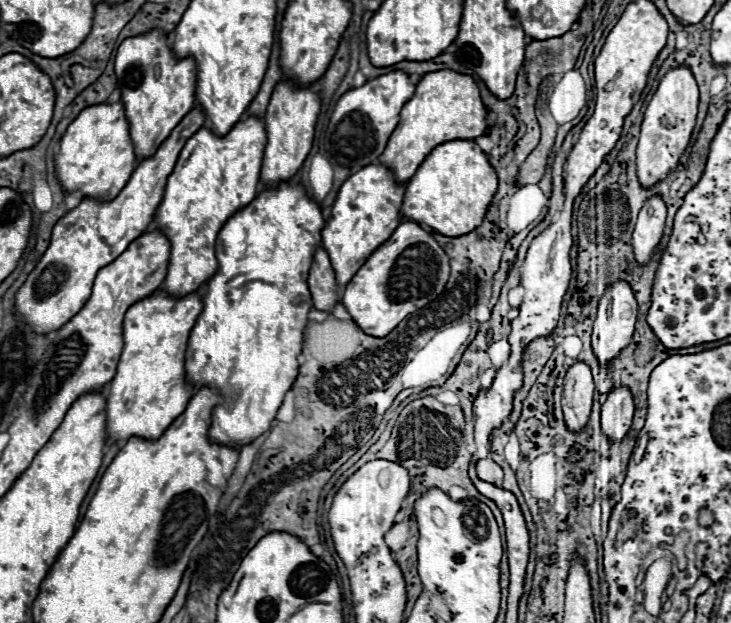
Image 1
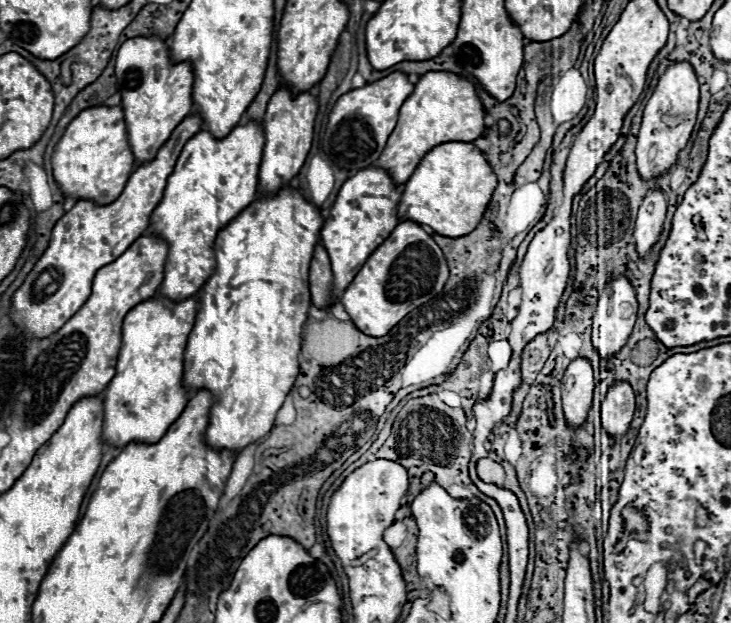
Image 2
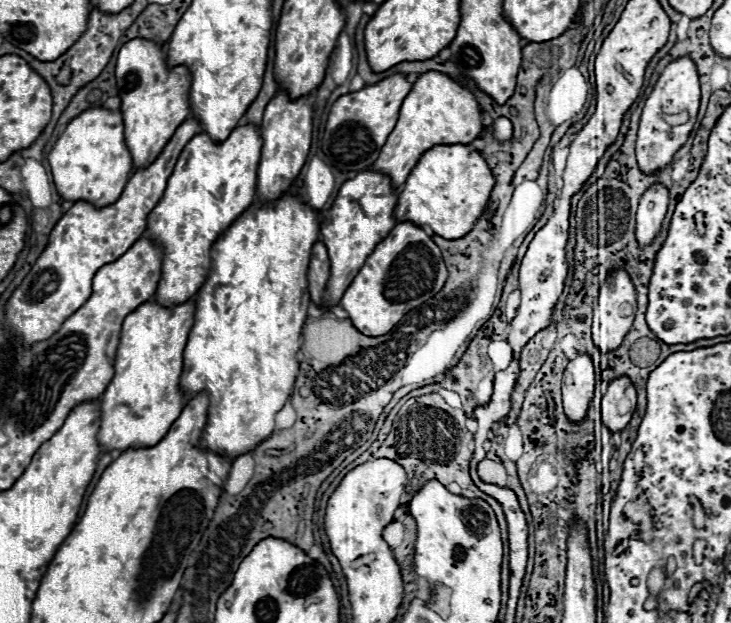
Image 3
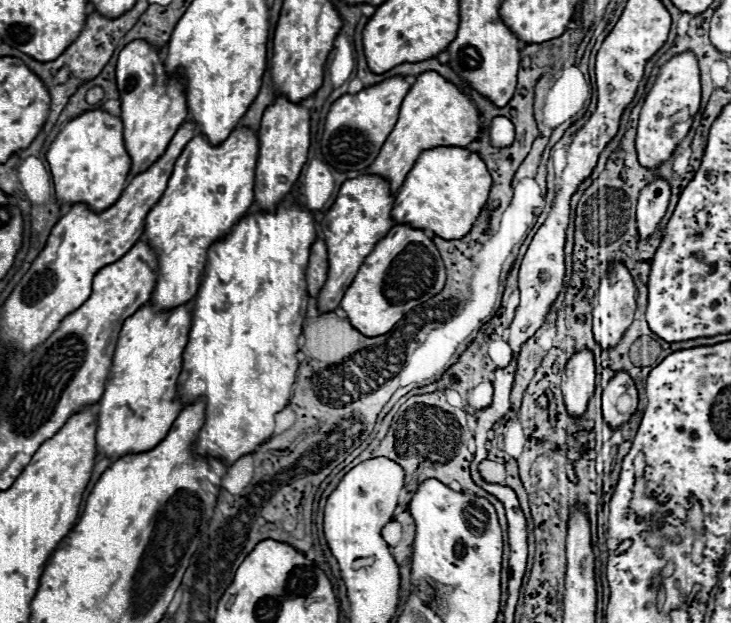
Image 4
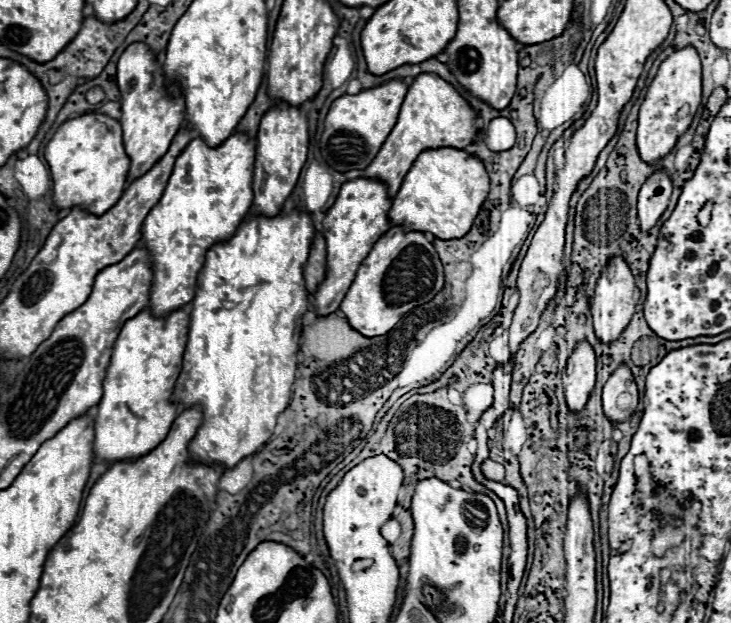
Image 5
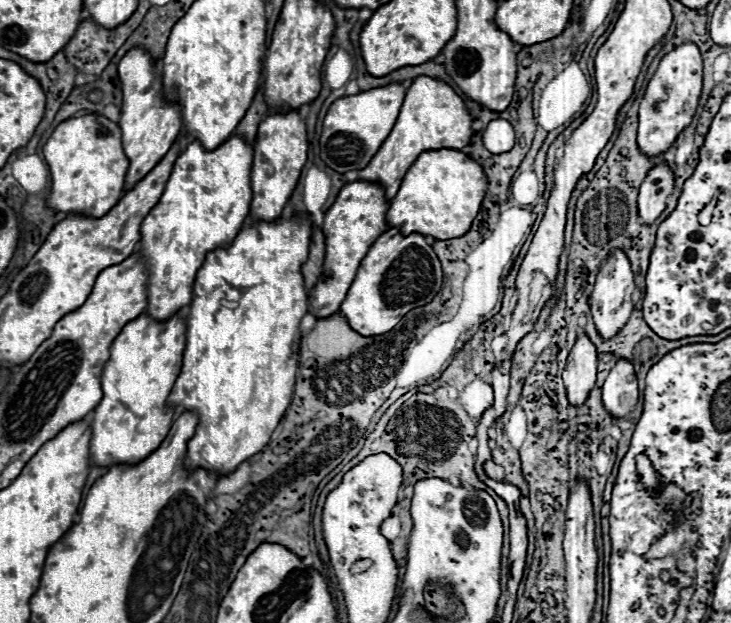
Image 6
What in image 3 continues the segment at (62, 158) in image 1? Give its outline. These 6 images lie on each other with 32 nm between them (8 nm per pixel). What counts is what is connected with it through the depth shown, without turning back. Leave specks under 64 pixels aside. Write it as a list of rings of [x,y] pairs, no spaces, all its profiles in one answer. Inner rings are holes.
[[[108,108],[84,110],[66,126],[48,160],[62,200],[86,200],[96,208],[116,202],[132,172],[132,154],[124,140],[122,112]]]

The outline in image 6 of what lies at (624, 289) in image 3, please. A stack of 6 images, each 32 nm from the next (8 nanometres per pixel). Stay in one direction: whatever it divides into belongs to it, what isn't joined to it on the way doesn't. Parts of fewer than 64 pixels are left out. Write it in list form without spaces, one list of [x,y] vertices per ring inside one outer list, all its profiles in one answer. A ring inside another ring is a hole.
[[[616,250],[612,252],[602,268],[600,274],[596,278],[594,284],[594,292],[590,296],[590,308],[592,308],[592,316],[594,316],[594,324],[598,334],[606,340],[606,338],[614,338],[618,334],[618,330],[622,330],[622,326],[626,326],[630,314],[634,312],[634,302],[632,302],[632,292],[634,292],[634,276],[630,270],[630,262],[626,258],[624,252]]]

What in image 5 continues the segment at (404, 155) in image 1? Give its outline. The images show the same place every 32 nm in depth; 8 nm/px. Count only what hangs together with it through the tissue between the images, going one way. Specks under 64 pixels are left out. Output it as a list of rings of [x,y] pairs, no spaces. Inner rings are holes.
[[[420,74],[420,76],[416,76],[414,84],[408,88],[408,94],[402,102],[400,116],[398,116],[394,130],[382,144],[382,148],[380,148],[378,156],[372,160],[372,164],[366,170],[362,170],[362,176],[378,178],[378,180],[386,182],[388,194],[396,196],[406,172],[412,168],[414,160],[424,150],[464,148],[464,146],[472,144],[476,134],[478,134],[476,112],[468,104],[468,100],[464,96],[460,96],[452,84],[438,78],[438,74]]]

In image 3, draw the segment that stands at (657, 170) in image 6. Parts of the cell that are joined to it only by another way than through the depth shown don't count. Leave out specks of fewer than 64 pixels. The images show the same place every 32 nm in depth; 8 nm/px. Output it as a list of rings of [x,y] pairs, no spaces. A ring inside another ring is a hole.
[[[662,184],[650,186],[640,198],[636,218],[636,240],[640,248],[646,248],[654,242],[666,216],[666,206],[668,206],[668,190]]]

